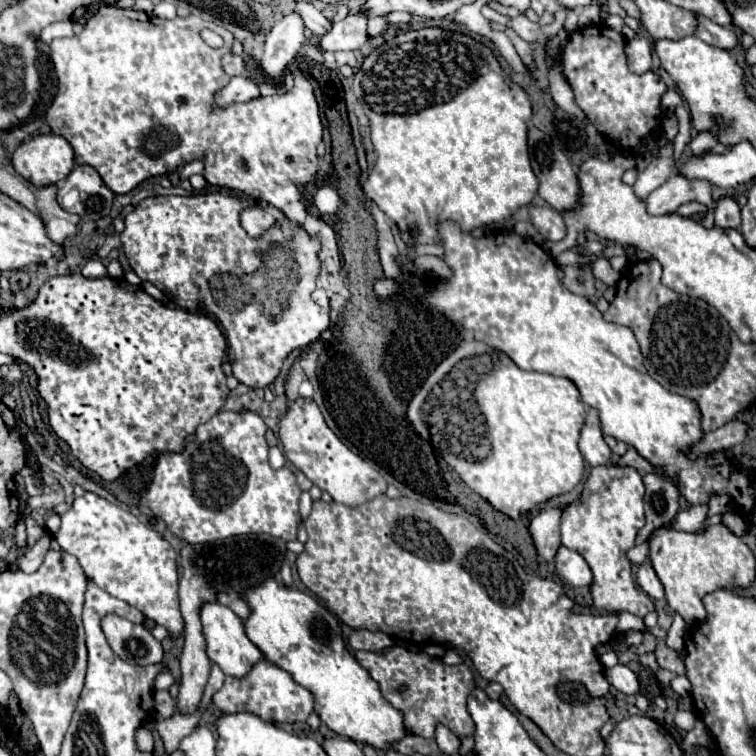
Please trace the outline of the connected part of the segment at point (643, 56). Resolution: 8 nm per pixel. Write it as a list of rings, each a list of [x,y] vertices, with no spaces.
[[[632,38],[626,42],[626,56],[628,56],[628,66],[636,74],[644,74],[652,68],[652,50],[650,50],[650,40],[646,38]]]

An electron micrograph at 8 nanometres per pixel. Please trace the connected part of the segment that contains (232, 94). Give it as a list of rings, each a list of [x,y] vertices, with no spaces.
[[[234,76],[224,88],[220,88],[214,94],[214,106],[226,108],[234,102],[248,102],[258,96],[260,96],[258,86],[252,80],[248,80],[246,76]]]

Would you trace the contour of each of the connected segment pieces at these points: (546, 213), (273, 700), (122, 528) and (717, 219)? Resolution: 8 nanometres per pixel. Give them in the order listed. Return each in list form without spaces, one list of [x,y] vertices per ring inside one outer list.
[[[528,206],[530,212],[530,222],[536,226],[536,230],[546,238],[546,240],[562,240],[566,236],[566,226],[564,218],[560,212],[556,212],[550,206]]]
[[[262,658],[252,666],[252,670],[244,678],[226,676],[224,686],[214,694],[214,706],[220,708],[222,712],[246,710],[256,714],[258,718],[264,718],[264,722],[272,724],[294,724],[294,722],[306,722],[306,718],[314,710],[314,698],[306,688],[296,684],[286,670]]]
[[[86,492],[74,500],[66,514],[62,514],[56,542],[64,552],[76,556],[86,576],[110,596],[128,602],[146,618],[168,628],[172,638],[184,630],[178,606],[176,552],[158,532],[144,526],[132,512],[114,506],[94,492]]]
[[[722,198],[714,208],[714,224],[720,228],[738,228],[740,226],[740,206],[734,198]]]

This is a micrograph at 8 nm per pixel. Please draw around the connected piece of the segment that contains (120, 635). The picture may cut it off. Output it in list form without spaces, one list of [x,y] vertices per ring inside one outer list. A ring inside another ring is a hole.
[[[106,614],[102,618],[102,630],[110,648],[124,662],[148,666],[162,660],[162,644],[144,626],[136,626],[116,614]]]

